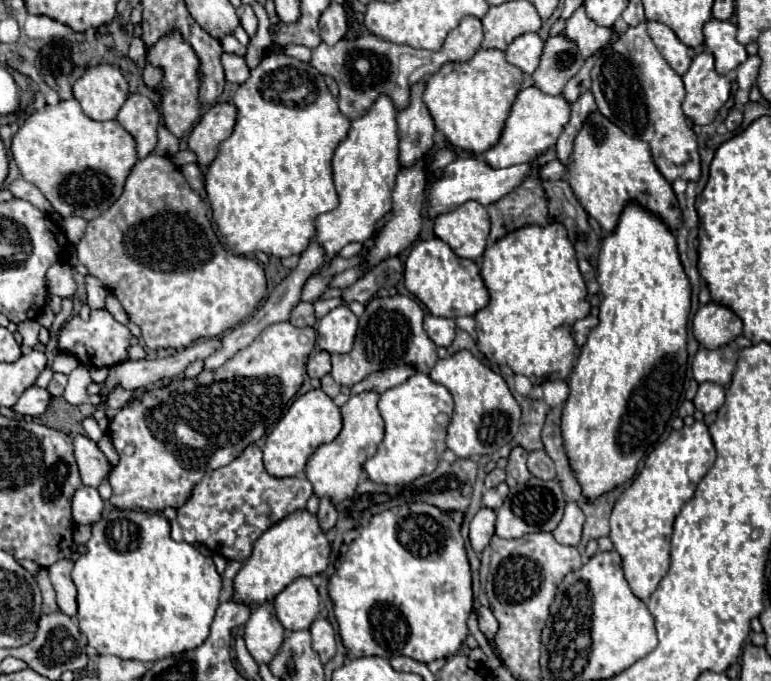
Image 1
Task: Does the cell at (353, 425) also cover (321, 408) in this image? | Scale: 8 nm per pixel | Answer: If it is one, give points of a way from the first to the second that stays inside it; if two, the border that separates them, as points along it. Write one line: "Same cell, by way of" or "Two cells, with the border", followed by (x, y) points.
Two cells, with the border (304, 474), (308, 458), (312, 455), (312, 452), (318, 446), (332, 442), (340, 434), (343, 426), (341, 407)

